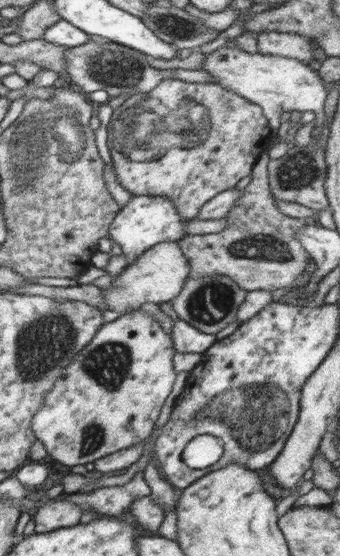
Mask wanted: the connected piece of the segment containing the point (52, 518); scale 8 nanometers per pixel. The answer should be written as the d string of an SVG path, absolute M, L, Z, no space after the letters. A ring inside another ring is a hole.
M55 498L49 501L43 501L37 505L35 512L35 532L44 534L46 532L54 532L60 528L68 526L76 526L81 524L83 514L81 506L76 506L66 500L58 500Z

